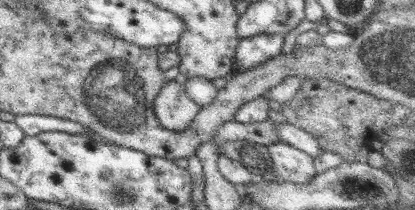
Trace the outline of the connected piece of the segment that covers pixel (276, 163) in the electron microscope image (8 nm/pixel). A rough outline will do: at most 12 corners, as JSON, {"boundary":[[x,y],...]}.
{"boundary":[[278,141],[268,179],[307,184],[316,174],[312,157]]}

